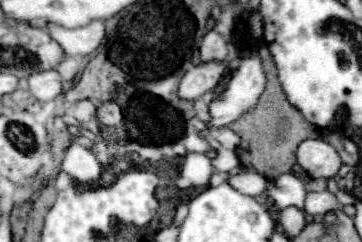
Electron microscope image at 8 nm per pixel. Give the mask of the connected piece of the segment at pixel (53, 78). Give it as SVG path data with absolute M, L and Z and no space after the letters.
M57 70L49 72L33 72L29 76L29 92L39 102L49 102L63 92L63 80Z

